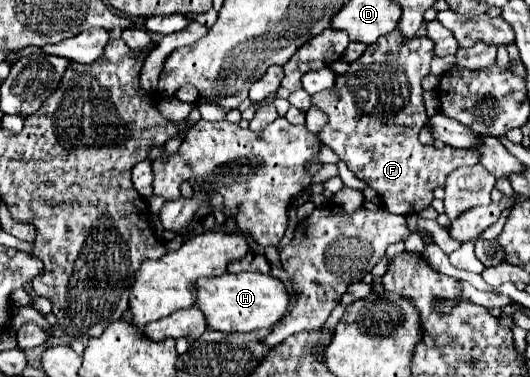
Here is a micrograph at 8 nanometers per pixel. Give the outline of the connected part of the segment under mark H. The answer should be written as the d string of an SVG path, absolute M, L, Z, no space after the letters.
M241 272L197 280L197 306L203 310L209 328L221 332L269 330L287 314L289 298L285 284L271 274Z

